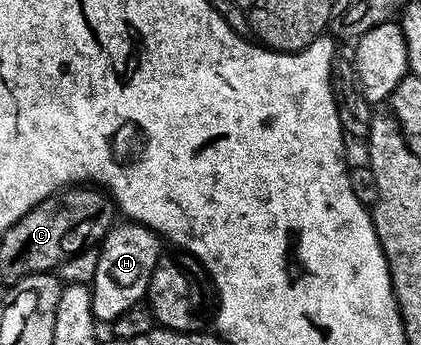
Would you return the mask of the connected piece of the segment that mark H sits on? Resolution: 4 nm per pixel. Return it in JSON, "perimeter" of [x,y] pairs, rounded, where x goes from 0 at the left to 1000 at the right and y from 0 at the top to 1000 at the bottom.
{"perimeter":[[[292,641],[280,652],[266,655],[252,687],[242,693],[235,716],[235,754],[228,762],[226,806],[216,812],[211,829],[216,838],[216,893],[226,910],[228,928],[271,930],[292,916],[321,881],[337,881],[349,852],[349,829],[359,812],[359,794],[368,774],[380,771],[378,704],[382,693],[366,670],[352,658],[335,658],[328,646]]]}

